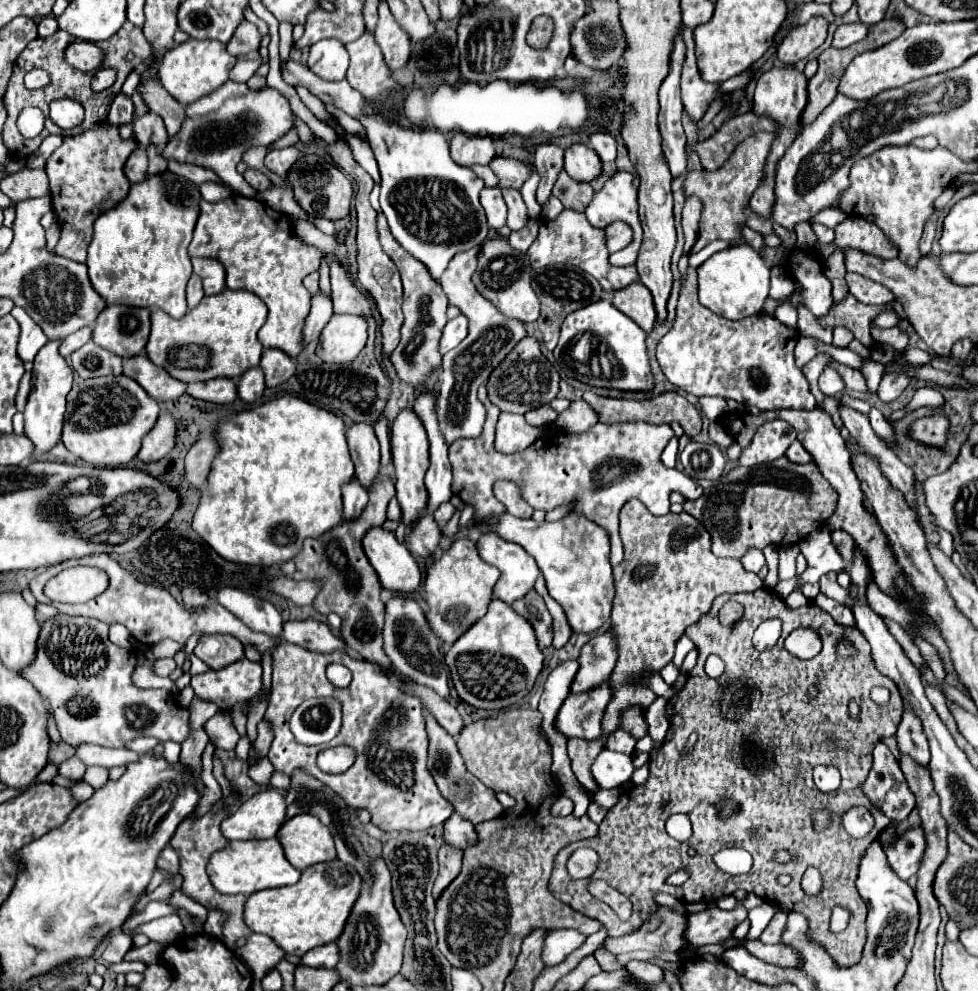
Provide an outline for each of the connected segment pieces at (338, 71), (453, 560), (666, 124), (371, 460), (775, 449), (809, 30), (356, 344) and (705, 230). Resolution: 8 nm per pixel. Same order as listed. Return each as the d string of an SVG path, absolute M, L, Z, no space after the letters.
M320 41L312 45L308 57L308 69L326 81L342 81L346 79L348 69L348 53L340 41Z
M468 537L456 539L450 549L444 551L442 557L438 557L426 571L426 621L432 633L438 635L446 645L452 645L460 635L464 635L478 619L486 615L498 577L500 571L478 557L476 545Z
M678 33L674 41L672 61L670 61L670 73L660 87L658 125L662 135L662 151L673 177L679 177L687 171L687 158L684 155L686 135L680 123L682 109L684 109L680 101L680 69L682 69L684 53L686 53L686 47Z
M354 423L348 431L348 451L356 469L358 481L368 489L372 477L380 471L380 447L372 425Z
M766 421L758 427L748 447L742 449L740 465L758 465L768 463L778 457L784 457L786 449L796 441L796 429L786 421Z
M816 17L816 21L808 21L808 25L800 25L796 33L788 33L780 43L776 51L778 59L786 65L794 65L796 61L806 59L826 41L826 31L828 23L822 17Z
M334 313L324 333L320 335L320 343L316 347L316 355L326 363L348 363L354 361L360 349L364 349L368 333L366 321L360 315L338 315Z
M756 133L744 139L736 149L730 153L726 163L716 171L688 171L684 177L684 197L698 197L702 201L700 213L700 229L698 241L692 247L692 253L706 247L710 241L724 239L724 241L740 241L738 225L744 223L744 207L748 205L752 193L760 185L760 177L764 175L764 157L768 155L768 145L772 143L770 133Z

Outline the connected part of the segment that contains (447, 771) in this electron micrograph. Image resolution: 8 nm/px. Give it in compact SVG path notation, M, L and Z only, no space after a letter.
M426 713L426 729L428 729L428 737L430 737L430 745L428 745L428 769L440 789L440 793L444 795L446 801L450 801L454 805L454 811L460 813L464 819L472 821L474 825L496 819L502 815L504 807L498 803L496 793L492 789L488 789L484 783L480 783L476 777L472 777L472 773L468 773L464 769L464 761L456 749L456 741L454 737L442 729L434 717L430 713Z

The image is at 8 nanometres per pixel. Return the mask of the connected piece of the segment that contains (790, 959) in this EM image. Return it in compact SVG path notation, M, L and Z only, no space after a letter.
M738 941L738 947L748 949L752 955L756 955L758 959L766 961L766 963L774 963L774 965L782 965L782 967L790 967L790 965L798 965L800 957L796 955L796 951L788 949L786 945L764 945L760 941Z

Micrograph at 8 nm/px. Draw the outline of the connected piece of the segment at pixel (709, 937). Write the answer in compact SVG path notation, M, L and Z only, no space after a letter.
M710 903L702 913L688 915L688 929L686 929L686 943L688 951L696 951L708 943L720 943L732 937L736 925L746 919L746 911L736 907L734 911L722 911L716 903Z

